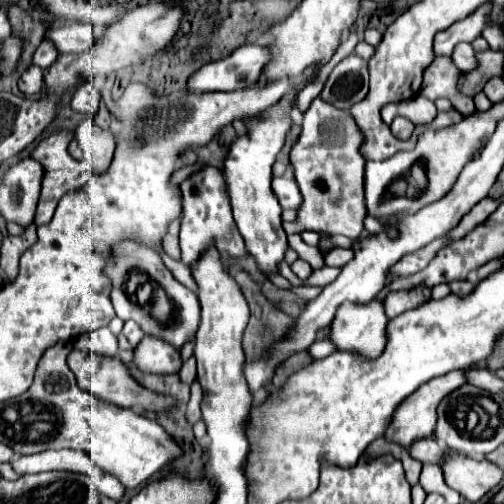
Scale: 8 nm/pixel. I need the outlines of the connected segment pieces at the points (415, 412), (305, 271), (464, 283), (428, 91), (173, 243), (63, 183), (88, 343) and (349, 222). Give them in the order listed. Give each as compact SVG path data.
M474 364L470 368L464 368L464 370L454 370L454 372L448 372L440 378L432 378L432 382L426 382L424 386L420 386L420 390L416 390L416 394L408 396L396 410L396 416L392 418L392 426L388 428L388 434L386 438L398 442L400 446L410 446L414 440L418 438L426 438L426 436L432 436L434 434L434 426L436 426L436 406L454 390L458 390L460 386L468 384L468 378L466 378L466 372L470 370L480 370L480 368L488 368L486 364Z
M298 258L298 260L296 260L296 262L294 262L290 268L292 268L292 272L294 272L294 274L296 274L300 280L306 280L306 278L312 274L310 264L308 264L306 260L300 260L300 258Z
M456 280L456 282L450 282L450 288L454 294L458 296L466 296L474 290L474 282L472 280Z
M436 58L428 70L424 72L424 82L422 82L422 90L420 94L426 96L428 100L436 100L436 98L448 98L454 108L458 112L462 112L464 116L474 112L474 100L470 96L464 96L456 84L458 84L458 70L454 68L450 58Z
M176 218L176 222L170 222L168 224L168 230L164 232L164 250L174 258L174 260L180 260L180 248L178 248L178 230L180 230L180 218Z
M56 132L52 136L48 136L44 142L40 142L36 146L36 150L32 152L32 158L38 160L42 166L44 166L44 182L42 182L42 194L40 194L40 202L38 202L38 210L36 210L36 218L34 218L34 224L36 226L44 226L52 220L52 214L60 202L60 198L72 190L80 190L88 184L90 176L92 176L92 170L84 166L84 162L80 160L74 160L70 154L68 154L68 142L72 140L72 134L70 132Z
M108 326L82 334L74 340L74 348L80 348L84 352L92 352L92 354L108 354L108 356L116 356L118 354L118 340L116 336L110 332Z
M320 96L312 100L308 110L304 112L304 120L300 126L298 142L294 144L290 152L290 162L294 168L294 178L298 182L298 188L302 192L302 204L298 208L298 216L294 222L284 222L286 234L300 234L304 230L312 230L318 234L344 234L352 240L360 236L364 230L364 218L366 218L366 206L364 206L364 156L360 154L360 146L364 144L364 134L360 134L352 114L348 110L338 110L334 106L328 106Z

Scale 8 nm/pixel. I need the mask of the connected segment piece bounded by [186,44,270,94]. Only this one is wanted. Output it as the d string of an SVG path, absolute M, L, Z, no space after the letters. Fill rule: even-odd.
M248 44L234 50L228 58L204 64L194 72L186 88L188 92L232 92L258 82L262 68L270 60L266 46Z

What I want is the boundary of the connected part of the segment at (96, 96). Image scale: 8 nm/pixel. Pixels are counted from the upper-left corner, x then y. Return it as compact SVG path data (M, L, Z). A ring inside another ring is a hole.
M88 82L88 84L82 84L82 86L74 92L70 106L72 106L74 112L86 114L86 116L96 116L98 104L100 104L100 92Z

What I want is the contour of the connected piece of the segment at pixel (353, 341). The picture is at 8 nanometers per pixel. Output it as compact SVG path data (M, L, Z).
M372 298L366 304L344 302L332 320L332 334L328 338L338 350L352 350L376 358L388 342L386 328L388 316L384 314L382 300Z

